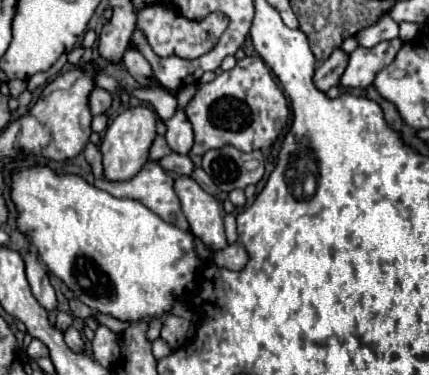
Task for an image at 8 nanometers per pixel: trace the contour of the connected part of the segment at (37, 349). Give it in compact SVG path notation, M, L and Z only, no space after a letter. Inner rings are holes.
M32 339L32 343L28 345L28 355L30 355L32 359L48 357L48 349L44 347L44 343L42 343L42 341L38 341L38 339Z

